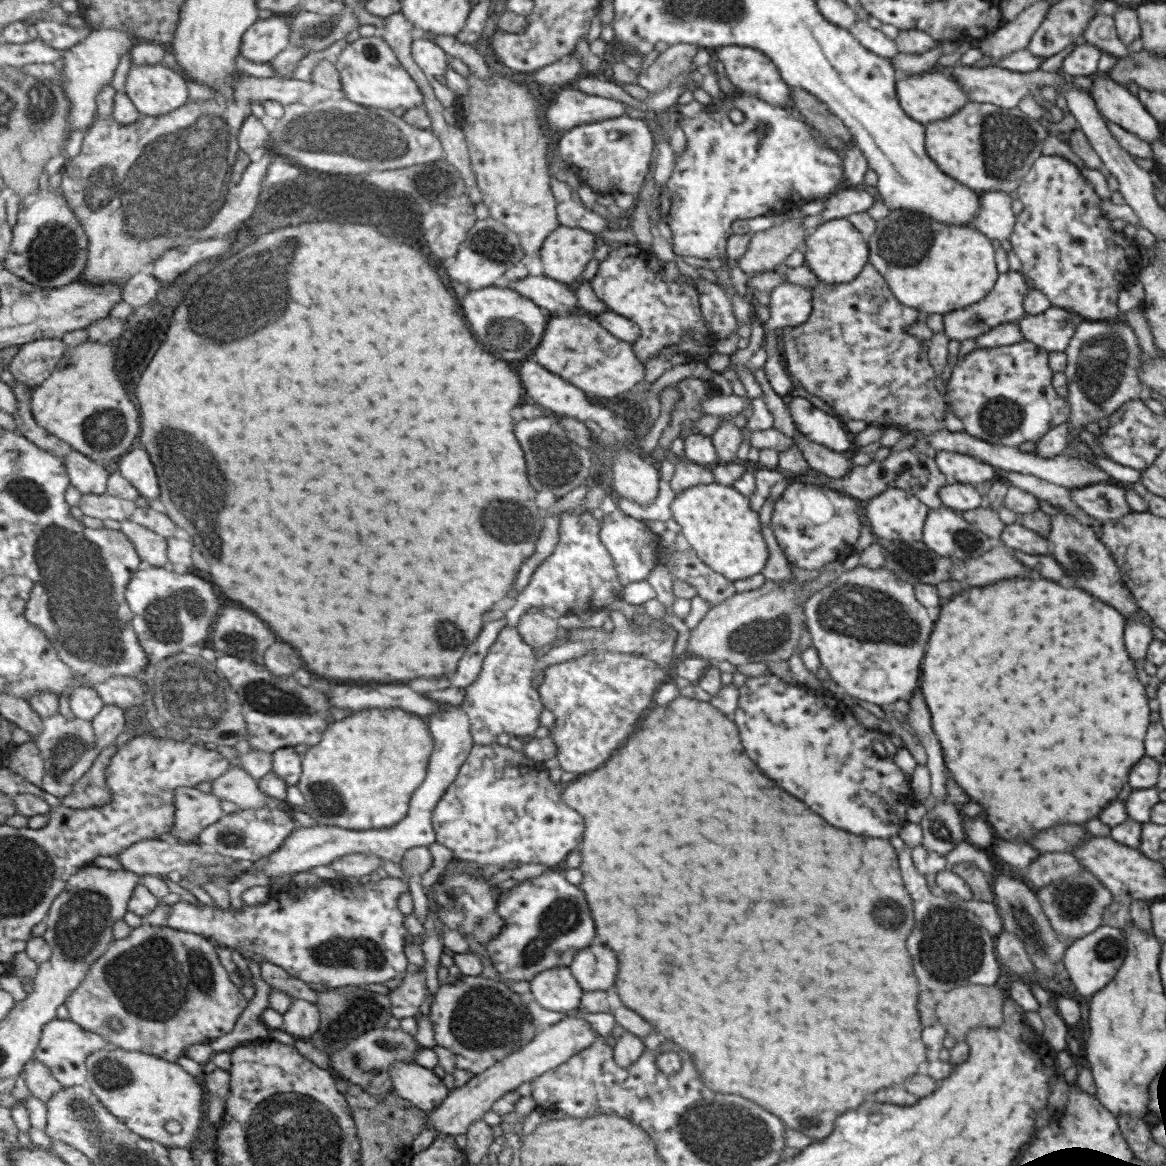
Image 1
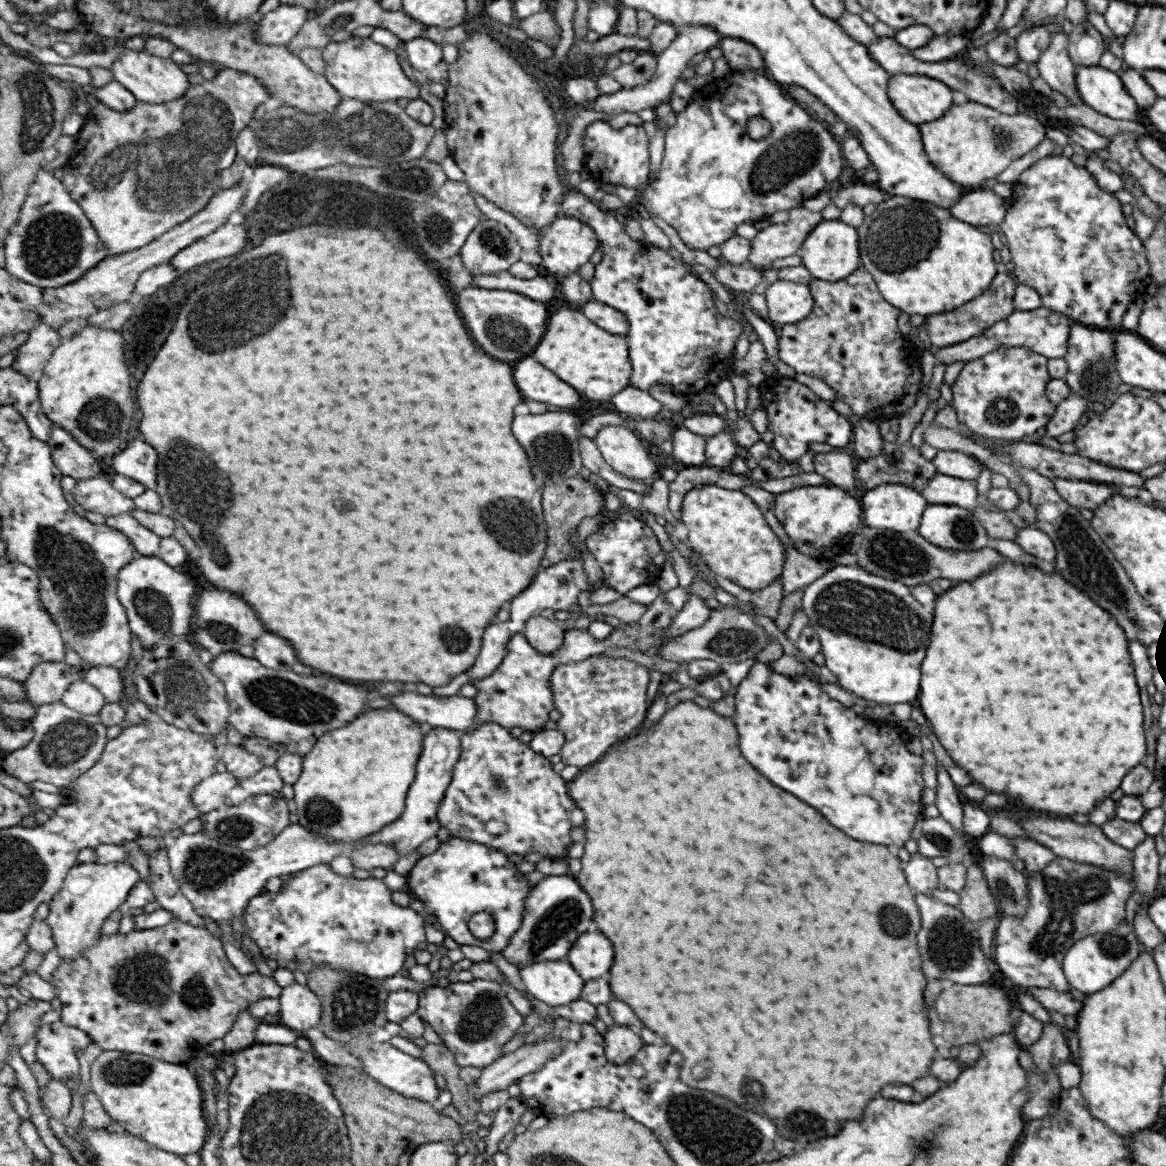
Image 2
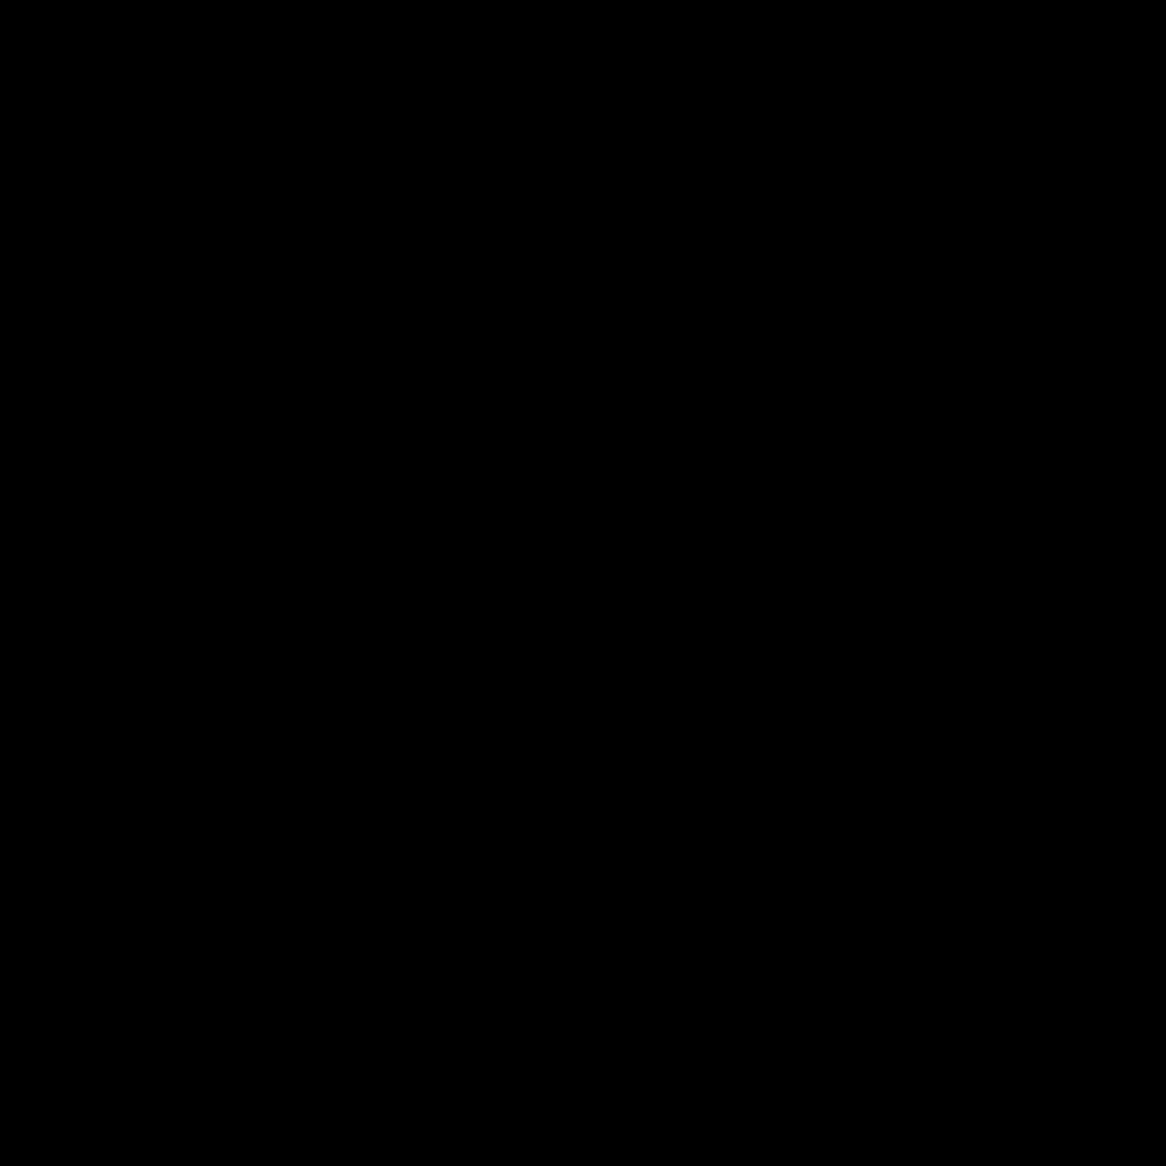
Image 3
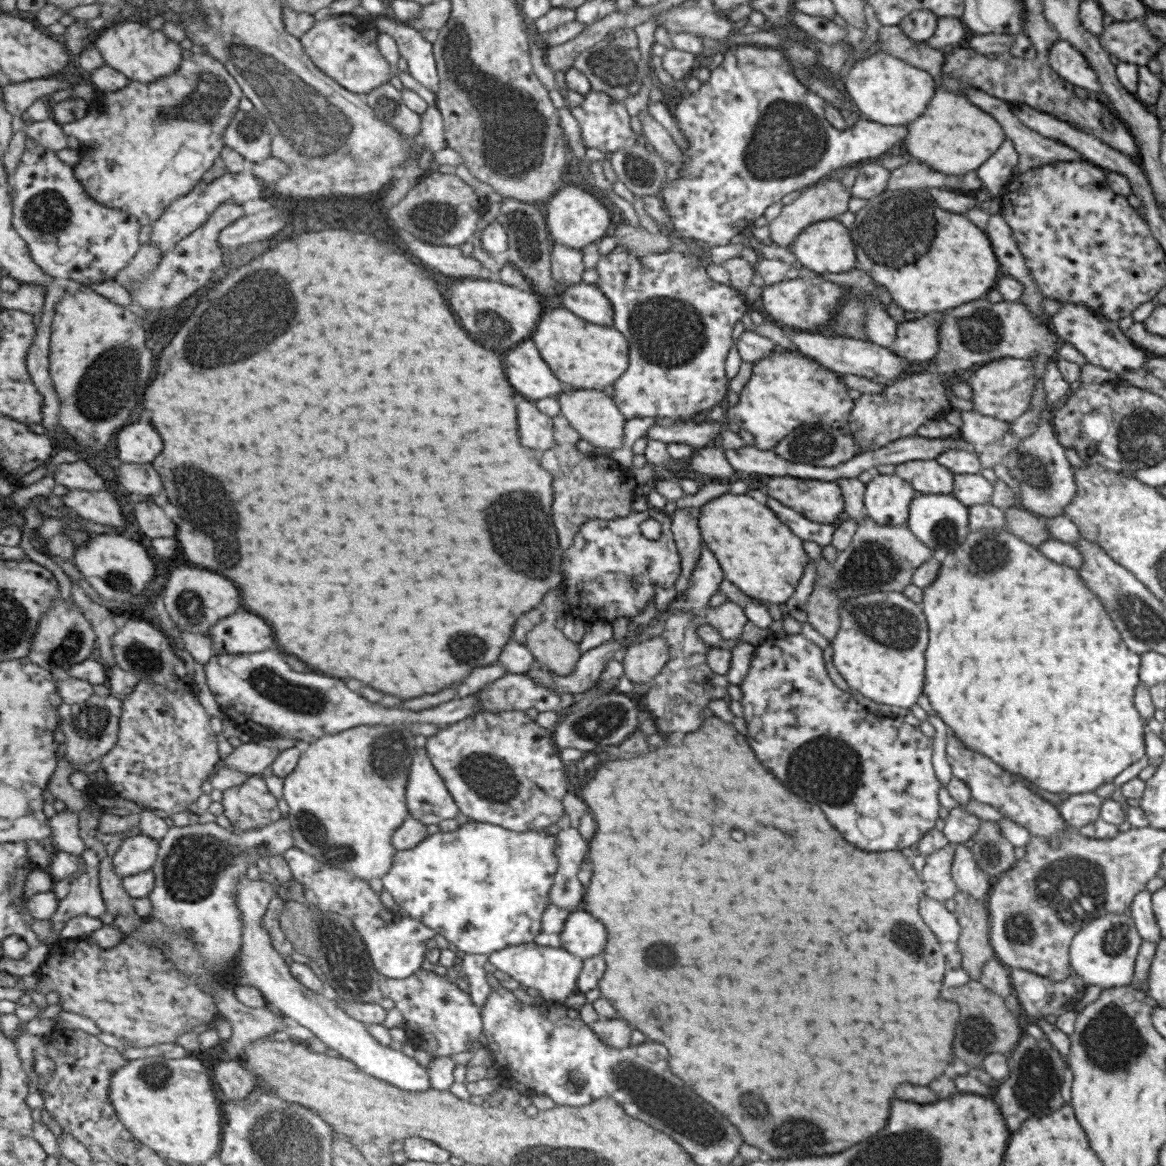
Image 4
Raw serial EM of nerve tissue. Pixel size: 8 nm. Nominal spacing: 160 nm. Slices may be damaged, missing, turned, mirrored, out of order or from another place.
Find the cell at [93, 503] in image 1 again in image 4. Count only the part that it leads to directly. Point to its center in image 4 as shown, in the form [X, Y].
[78, 475]

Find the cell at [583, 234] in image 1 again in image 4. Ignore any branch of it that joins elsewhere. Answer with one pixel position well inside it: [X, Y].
[575, 218]

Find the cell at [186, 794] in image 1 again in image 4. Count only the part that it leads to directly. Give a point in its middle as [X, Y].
[255, 759]

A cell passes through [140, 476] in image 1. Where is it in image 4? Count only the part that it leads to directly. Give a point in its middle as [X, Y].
[140, 443]

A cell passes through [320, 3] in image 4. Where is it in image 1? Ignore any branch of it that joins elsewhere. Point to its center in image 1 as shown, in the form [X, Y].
[268, 38]

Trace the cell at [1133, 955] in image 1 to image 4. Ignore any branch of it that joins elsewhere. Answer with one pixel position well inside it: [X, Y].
[1120, 1095]

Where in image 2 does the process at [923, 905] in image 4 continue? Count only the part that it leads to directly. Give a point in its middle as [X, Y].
[920, 874]

